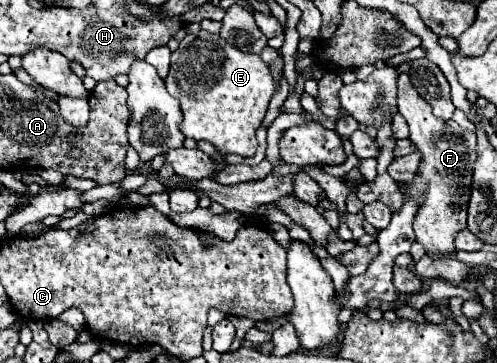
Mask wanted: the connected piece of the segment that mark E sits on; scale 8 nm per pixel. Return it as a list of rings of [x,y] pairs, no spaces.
[[[203,29],[199,33],[187,33],[179,49],[171,55],[171,69],[165,85],[181,103],[185,119],[179,129],[185,137],[197,141],[205,139],[227,153],[243,157],[255,155],[255,131],[275,93],[275,81],[259,55],[243,53],[225,43],[223,37]]]

